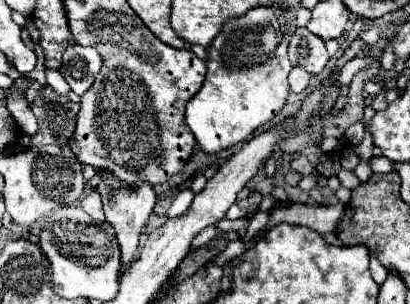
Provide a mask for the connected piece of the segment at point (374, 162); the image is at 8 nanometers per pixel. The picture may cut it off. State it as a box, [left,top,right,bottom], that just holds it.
[370,157,394,173]

